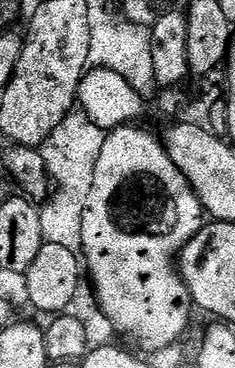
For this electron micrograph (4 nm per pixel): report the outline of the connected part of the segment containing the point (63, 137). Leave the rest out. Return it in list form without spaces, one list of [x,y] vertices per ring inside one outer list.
[[[82,111],[68,113],[49,137],[54,159],[48,162],[47,171],[54,182],[56,194],[40,209],[44,243],[59,244],[76,253],[82,251],[83,212],[86,211],[87,200],[94,187],[95,168],[106,137],[107,132],[100,129]]]

